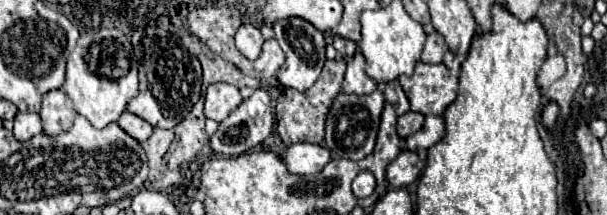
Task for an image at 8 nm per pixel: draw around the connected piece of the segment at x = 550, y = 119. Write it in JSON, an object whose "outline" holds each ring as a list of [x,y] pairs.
{"outline":[[[547,103],[545,109],[543,109],[543,125],[547,129],[555,129],[555,123],[557,123],[557,117],[559,117],[559,105],[557,103]]]}

